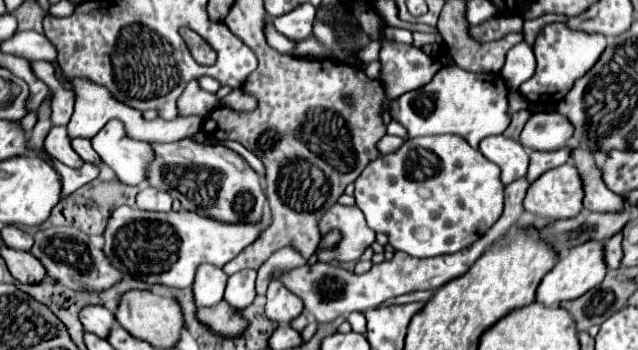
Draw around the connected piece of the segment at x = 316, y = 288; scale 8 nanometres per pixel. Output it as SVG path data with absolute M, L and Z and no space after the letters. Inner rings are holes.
M517 179L515 183L505 187L505 207L503 213L499 217L499 221L483 235L479 237L475 243L471 243L469 247L465 247L463 251L451 253L451 255L437 255L437 257L411 257L403 251L395 251L391 261L383 261L379 265L373 265L367 273L357 275L353 271L347 271L339 265L331 265L331 263L305 263L303 267L291 269L291 271L283 271L283 273L275 273L273 279L281 281L289 291L293 291L297 297L303 299L305 309L319 321L319 323L331 323L341 315L349 315L353 311L367 311L367 309L375 309L381 303L385 303L387 299L411 293L411 291L421 291L421 289L441 289L445 283L449 283L451 279L461 277L463 273L467 273L471 269L471 265L493 245L497 243L501 237L507 235L507 231L511 231L517 223L523 209L523 199L527 193L527 179Z

